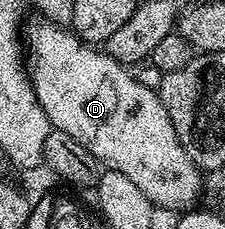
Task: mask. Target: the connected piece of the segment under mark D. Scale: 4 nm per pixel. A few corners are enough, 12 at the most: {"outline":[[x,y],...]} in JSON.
{"outline":[[57,23],[25,31],[54,130],[154,206],[204,176],[152,88]]}

